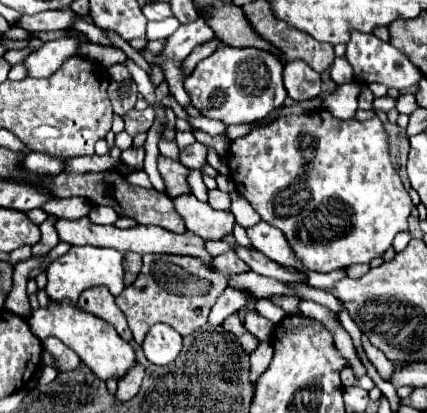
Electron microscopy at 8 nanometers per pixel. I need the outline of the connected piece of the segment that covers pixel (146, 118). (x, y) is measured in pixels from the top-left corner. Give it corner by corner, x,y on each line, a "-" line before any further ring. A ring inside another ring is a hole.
150,105
146,110
142,110
142,112
130,110
130,112
124,114
122,118
124,118
124,122
126,122
126,132
128,132
130,136
136,136
136,134
140,134
140,132
148,132
148,128
152,126
155,118
154,106

